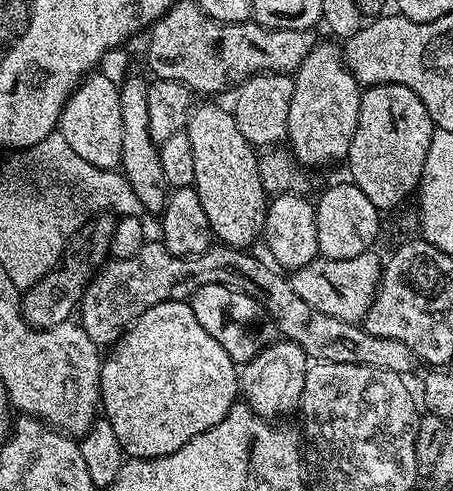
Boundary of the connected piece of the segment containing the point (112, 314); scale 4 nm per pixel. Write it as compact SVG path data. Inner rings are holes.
M145 242L134 258L109 259L88 283L84 299L78 305L79 323L95 344L111 346L139 316L146 314L148 307L158 306L158 302L167 300L187 301L203 284L221 284L257 300L276 323L279 335L285 341L302 346L309 361L374 366L403 377L418 367L414 350L410 350L406 342L378 338L359 323L330 318L330 314L314 310L314 306L302 302L302 298L294 294L292 281L283 271L277 270L271 263L263 264L250 253L242 248L213 246L201 256L172 256L162 242Z

